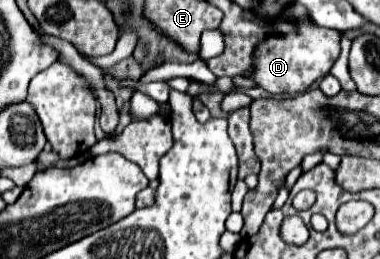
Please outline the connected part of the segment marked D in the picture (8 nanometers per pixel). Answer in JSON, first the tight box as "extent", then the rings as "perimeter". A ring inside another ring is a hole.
{"extent":[251,21,341,95],"perimeter":[[[305,21],[297,33],[283,37],[269,37],[257,51],[257,69],[251,73],[255,83],[271,95],[295,95],[307,91],[317,79],[327,75],[339,57],[341,33],[333,29],[321,29],[319,25]]]}

